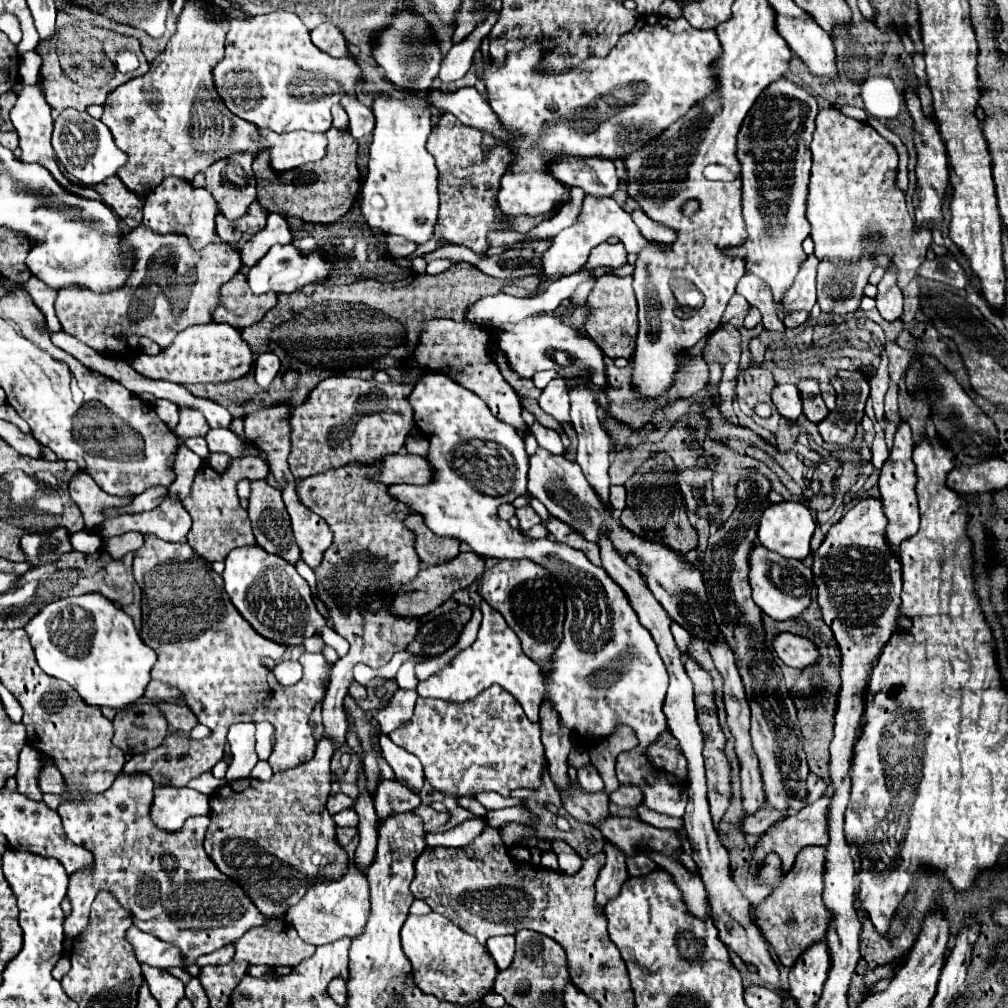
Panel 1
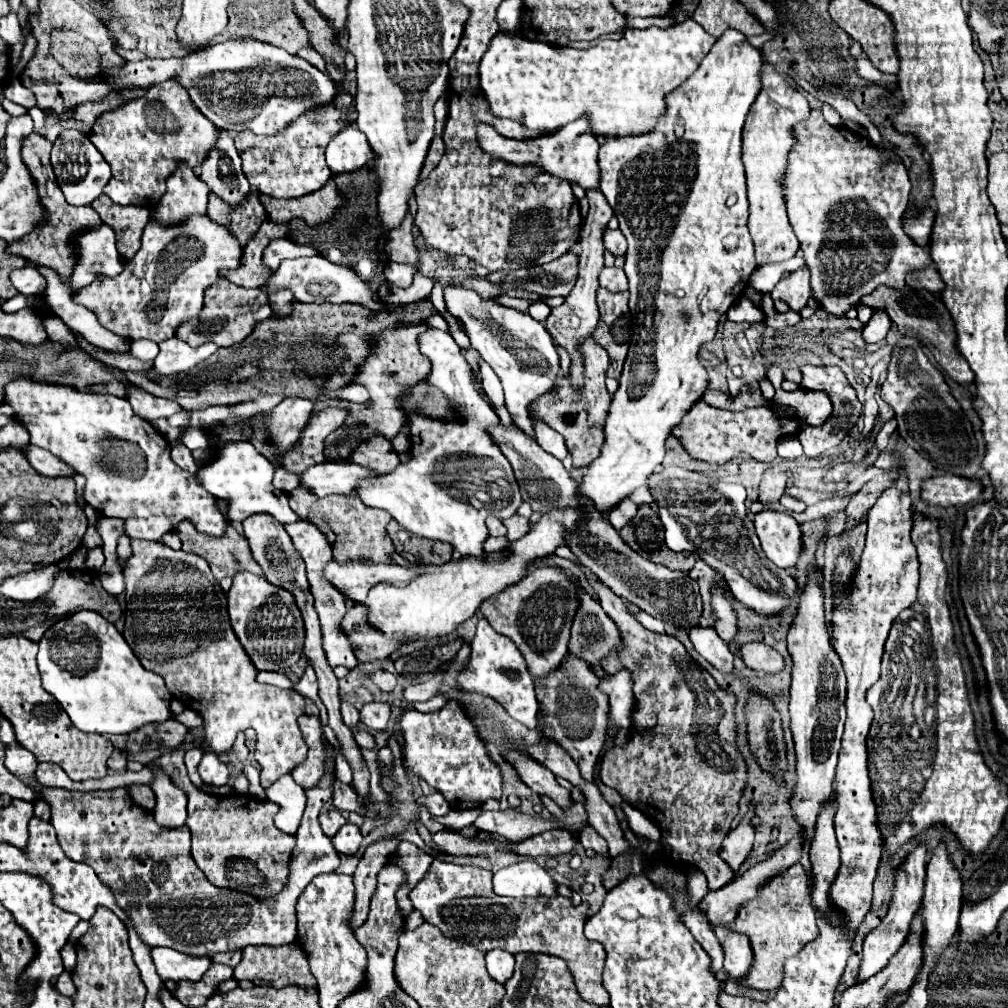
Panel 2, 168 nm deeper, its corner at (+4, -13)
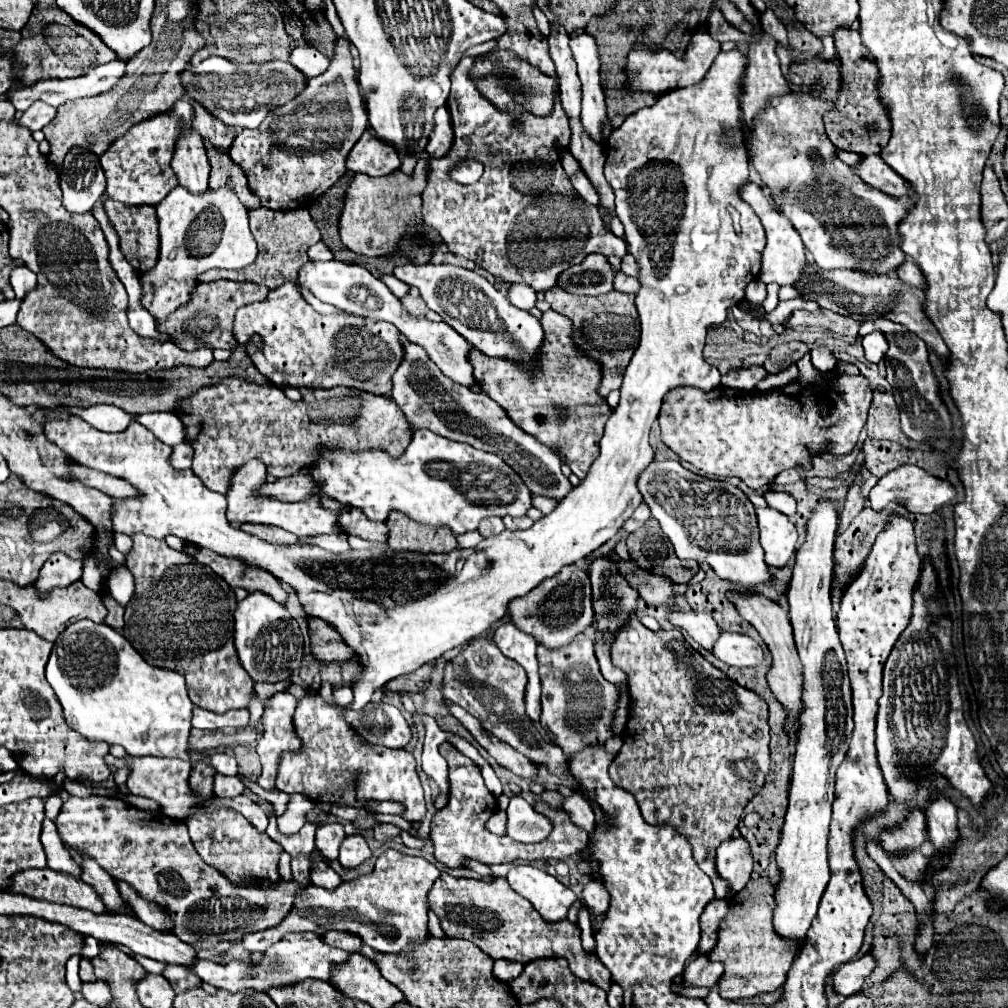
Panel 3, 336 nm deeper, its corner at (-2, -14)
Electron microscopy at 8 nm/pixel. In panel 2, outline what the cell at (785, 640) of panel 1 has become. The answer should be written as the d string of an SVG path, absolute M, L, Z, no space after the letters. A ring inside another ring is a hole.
M746 643L742 647L742 659L748 667L764 673L778 673L784 669L784 657L764 643Z

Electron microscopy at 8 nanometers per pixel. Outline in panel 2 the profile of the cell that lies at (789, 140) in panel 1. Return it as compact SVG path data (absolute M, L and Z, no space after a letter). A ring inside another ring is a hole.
M770 63L762 69L762 91L752 105L744 131L742 131L742 163L748 181L748 201L750 217L748 229L756 249L756 263L782 263L798 253L798 239L788 223L786 203L784 203L784 175L788 167L788 155L796 145L794 125L810 115L810 105L804 95L800 95L792 85L788 85Z

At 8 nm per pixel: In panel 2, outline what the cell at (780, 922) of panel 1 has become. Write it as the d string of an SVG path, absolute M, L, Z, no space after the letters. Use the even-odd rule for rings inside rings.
M802 863L792 865L782 875L762 887L760 895L742 905L732 929L744 933L752 941L754 965L744 979L744 985L754 989L778 989L784 979L784 961L794 957L808 941L816 939L816 911L808 887L808 871Z

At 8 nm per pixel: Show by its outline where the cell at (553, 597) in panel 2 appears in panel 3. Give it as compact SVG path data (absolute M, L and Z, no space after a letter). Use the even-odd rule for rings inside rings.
M574 564L566 566L550 580L544 580L528 596L512 600L508 612L512 614L512 622L526 634L532 634L540 644L544 644L546 648L562 648L570 644L576 634L584 632L592 624L594 610L590 578L584 570L576 568Z

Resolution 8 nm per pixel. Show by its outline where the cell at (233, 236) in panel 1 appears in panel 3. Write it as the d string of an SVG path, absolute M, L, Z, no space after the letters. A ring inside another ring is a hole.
M206 140L206 150L210 154L210 188L230 188L238 194L240 202L252 210L252 208L260 208L260 200L258 196L254 196L254 192L248 188L248 180L246 174L242 172L242 168L238 168L238 164L234 164L230 160L228 152L218 152L218 148L214 148L214 144L210 144L210 140Z

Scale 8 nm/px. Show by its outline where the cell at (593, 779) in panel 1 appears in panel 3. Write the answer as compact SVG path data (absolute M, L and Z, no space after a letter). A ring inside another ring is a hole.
M582 632L570 644L556 650L538 644L538 662L542 682L542 728L548 730L552 742L566 754L580 752L588 744L606 742L612 736L610 724L618 690L600 674L592 638Z

